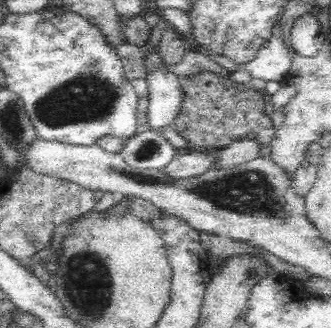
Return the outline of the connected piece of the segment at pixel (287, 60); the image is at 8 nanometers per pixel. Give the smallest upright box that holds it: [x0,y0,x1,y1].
[209,35,293,83]

